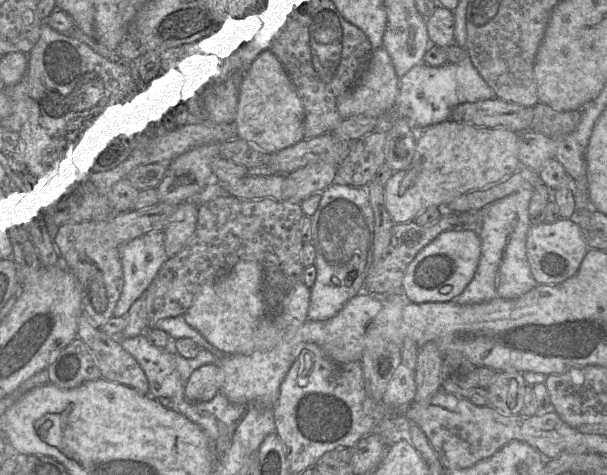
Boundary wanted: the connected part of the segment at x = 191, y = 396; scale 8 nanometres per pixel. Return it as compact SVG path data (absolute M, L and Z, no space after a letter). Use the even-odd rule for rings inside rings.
M218 363L196 369L185 384L185 397L191 402L208 402L219 392L224 382L224 372Z

